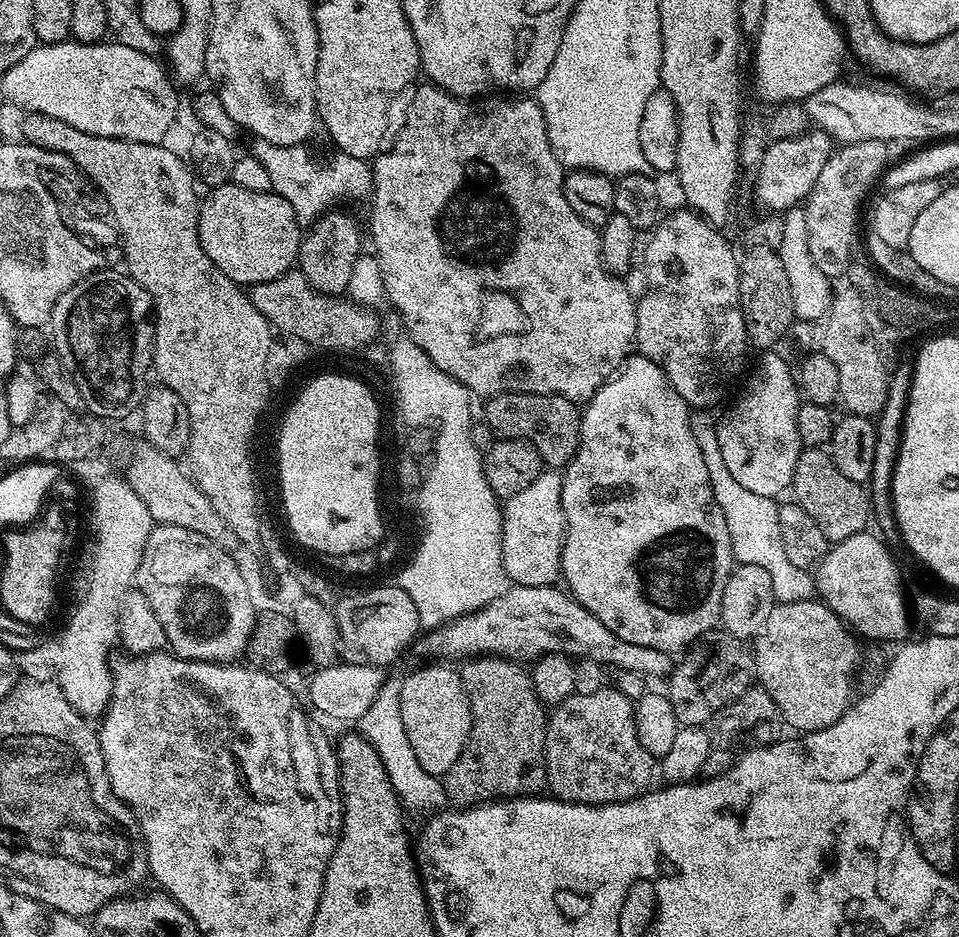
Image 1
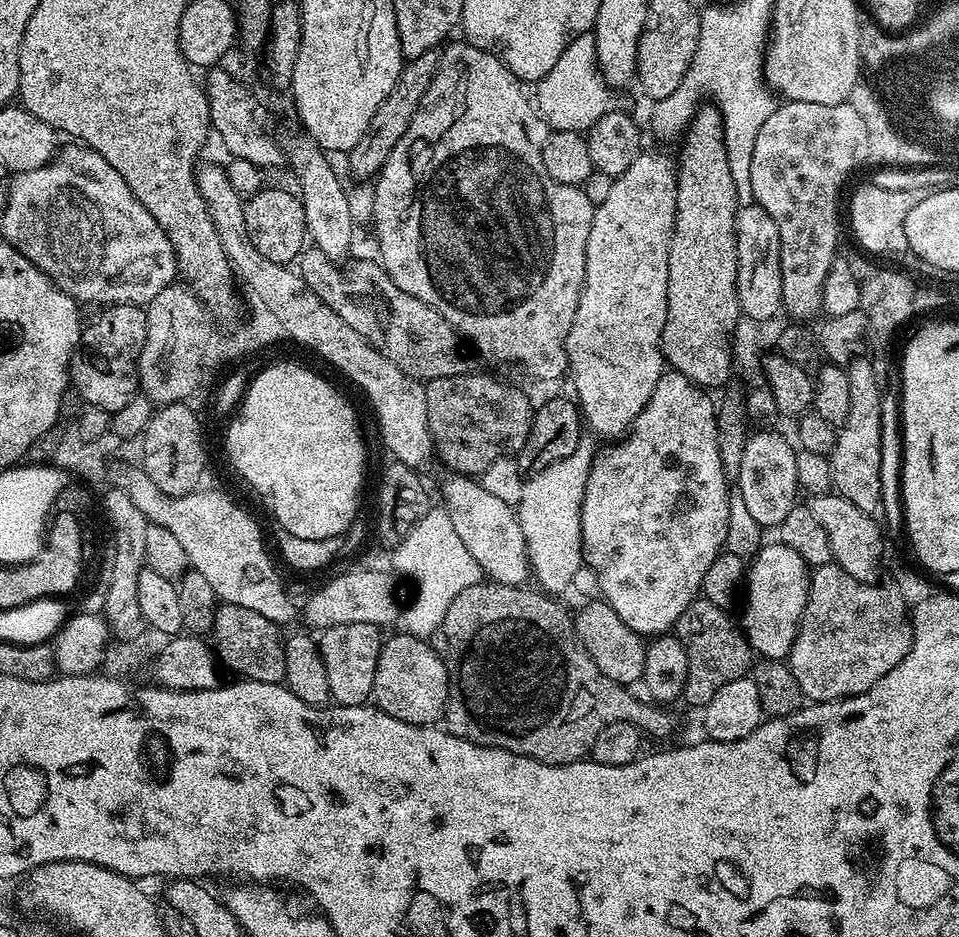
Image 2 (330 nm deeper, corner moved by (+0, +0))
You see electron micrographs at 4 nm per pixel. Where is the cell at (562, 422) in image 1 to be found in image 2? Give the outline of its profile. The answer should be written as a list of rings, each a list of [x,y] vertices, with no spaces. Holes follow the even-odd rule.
[[[469,370],[461,376],[434,378],[424,384],[424,393],[428,433],[432,435],[434,456],[449,468],[449,473],[479,477],[495,459],[519,453],[530,434],[534,404],[528,401],[528,396],[522,389],[515,388],[512,384],[503,384],[492,376],[483,376],[480,372]]]

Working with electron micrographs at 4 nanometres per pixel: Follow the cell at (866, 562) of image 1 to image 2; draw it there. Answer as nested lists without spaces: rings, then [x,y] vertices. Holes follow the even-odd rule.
[[[773,542],[773,544],[765,543],[761,547],[760,551],[755,556],[751,557],[750,567],[746,572],[746,587],[742,592],[742,600],[744,596],[744,624],[742,623],[742,632],[746,637],[753,653],[759,654],[761,657],[769,660],[784,660],[787,657],[788,652],[792,649],[792,643],[796,637],[796,630],[800,623],[801,618],[804,616],[804,607],[808,605],[808,585],[810,583],[810,569],[808,565],[802,562],[802,558],[798,558],[798,554],[794,554],[794,550],[790,550],[790,546],[781,544],[779,542]]]

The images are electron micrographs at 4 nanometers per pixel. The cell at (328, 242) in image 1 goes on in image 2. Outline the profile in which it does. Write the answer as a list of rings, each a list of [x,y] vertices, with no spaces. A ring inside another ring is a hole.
[[[426,50],[426,54],[418,54],[418,58],[405,63],[404,69],[398,74],[398,82],[394,82],[394,90],[390,90],[390,94],[382,98],[382,106],[374,110],[374,118],[370,118],[370,126],[366,126],[366,134],[362,134],[358,146],[354,146],[351,152],[347,153],[349,173],[357,172],[357,177],[360,178],[367,177],[367,172],[379,173],[382,165],[390,158],[394,146],[398,146],[402,134],[406,134],[439,65],[440,52],[437,50]]]

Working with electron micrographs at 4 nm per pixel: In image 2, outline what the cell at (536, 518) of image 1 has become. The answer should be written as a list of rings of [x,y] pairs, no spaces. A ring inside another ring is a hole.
[[[581,435],[580,441],[574,446],[574,450],[570,450],[570,454],[566,454],[566,458],[546,466],[546,470],[531,473],[524,480],[520,503],[515,505],[514,508],[522,528],[522,538],[526,542],[531,575],[534,577],[534,580],[536,576],[537,582],[535,581],[535,583],[548,594],[566,591],[575,582],[580,568],[582,569],[580,511],[582,510],[582,498],[586,490],[586,478],[590,474],[590,466],[592,465],[592,457],[594,455],[591,439],[593,440],[591,435]]]

